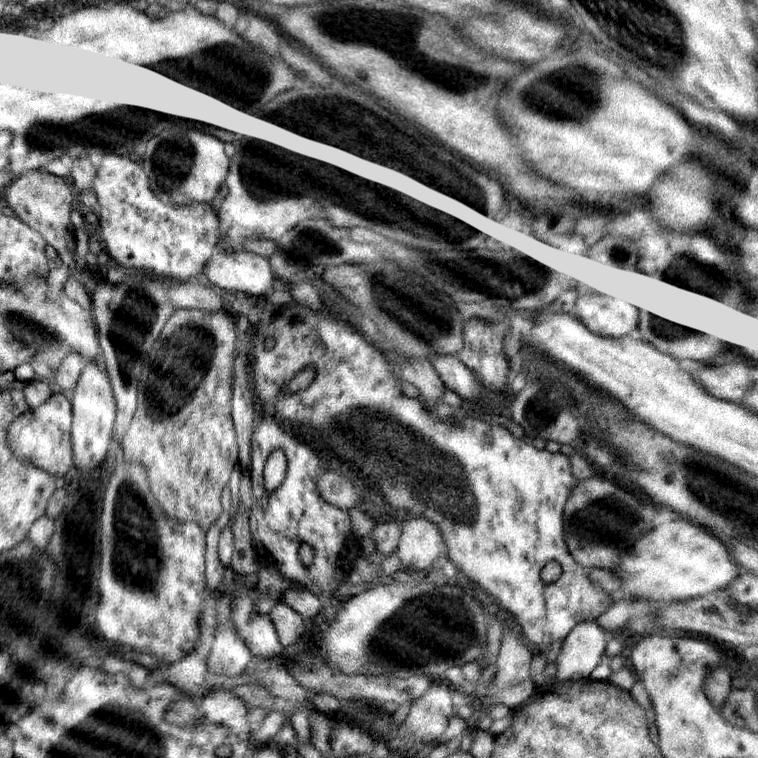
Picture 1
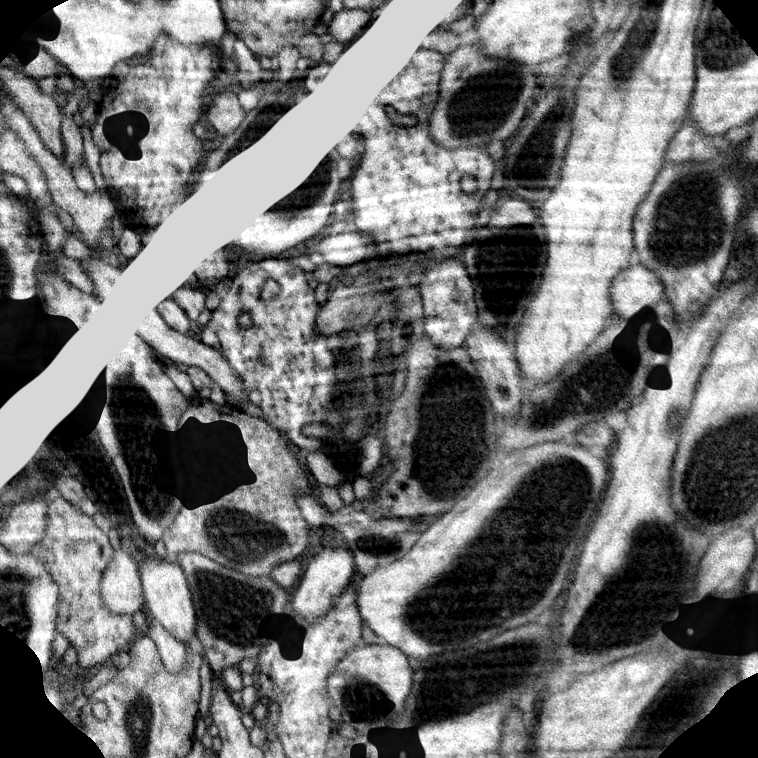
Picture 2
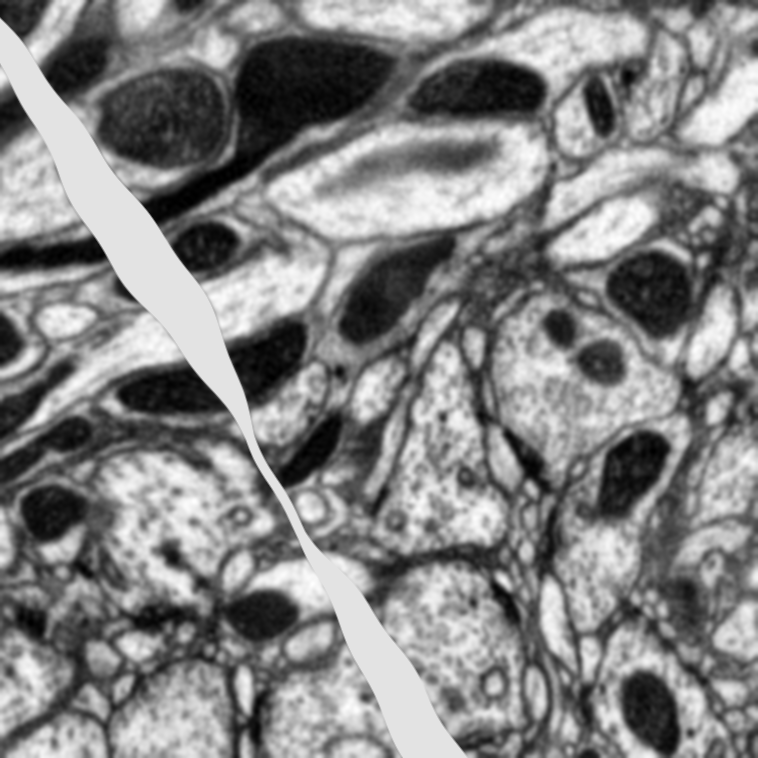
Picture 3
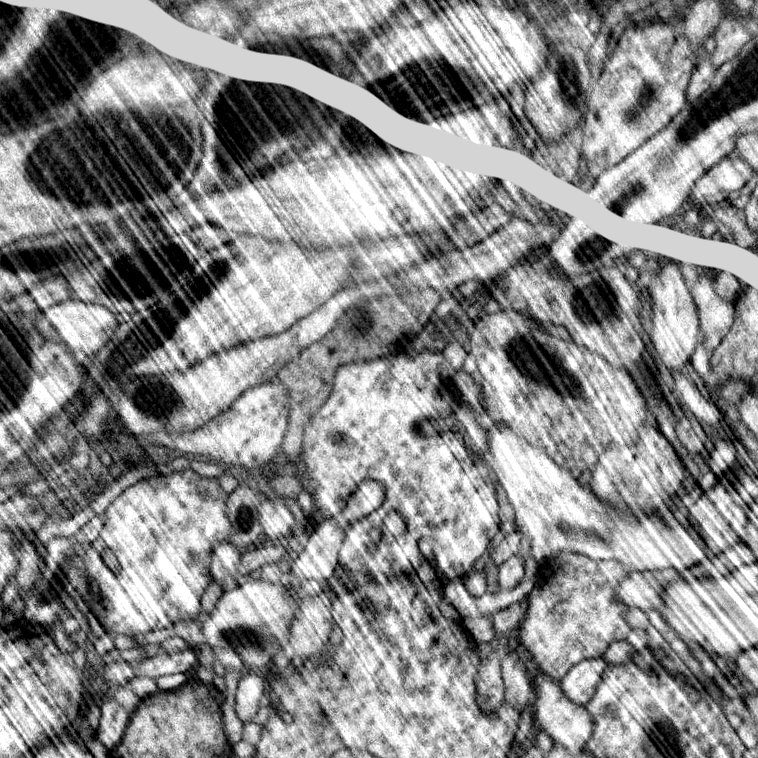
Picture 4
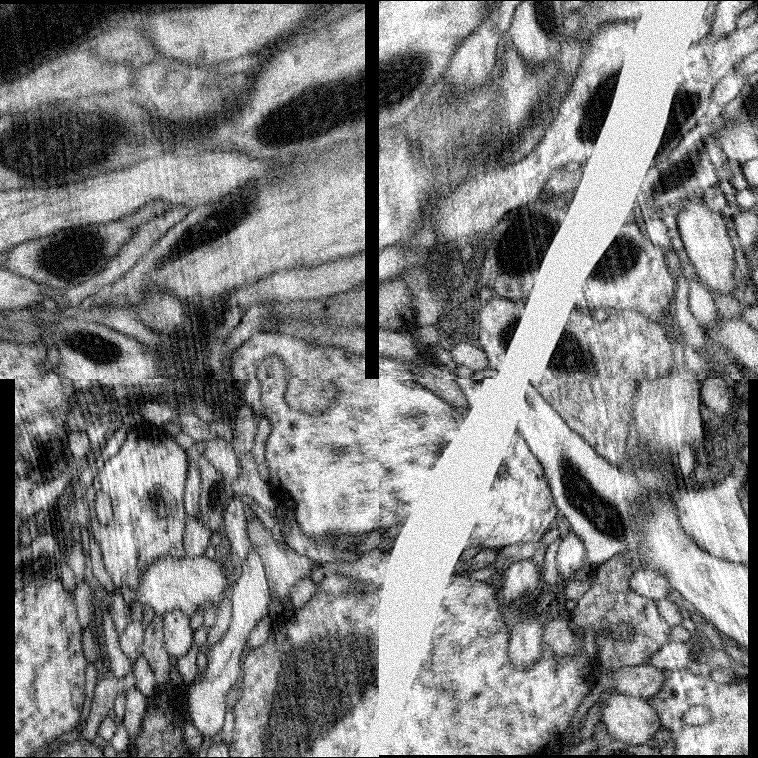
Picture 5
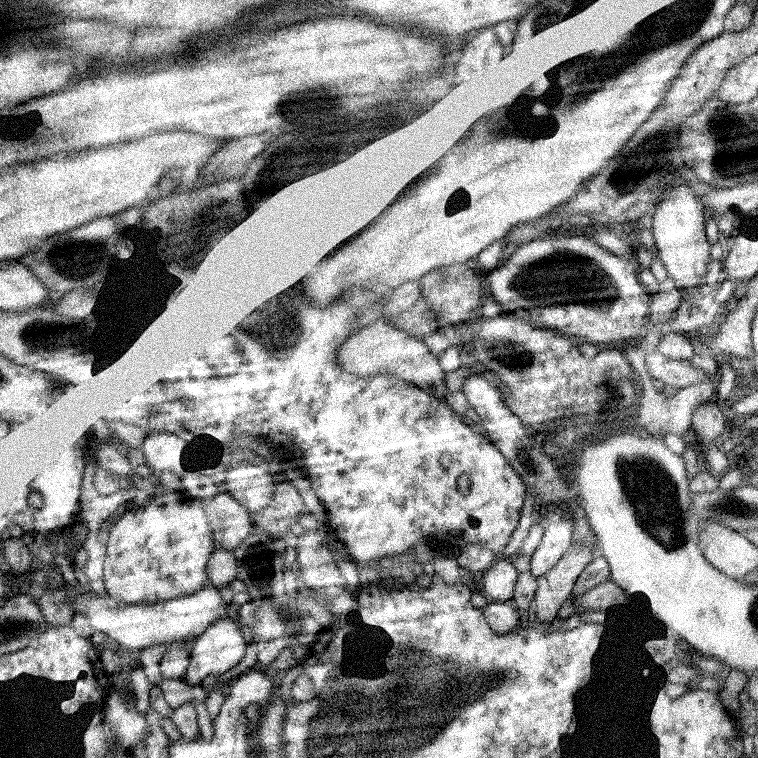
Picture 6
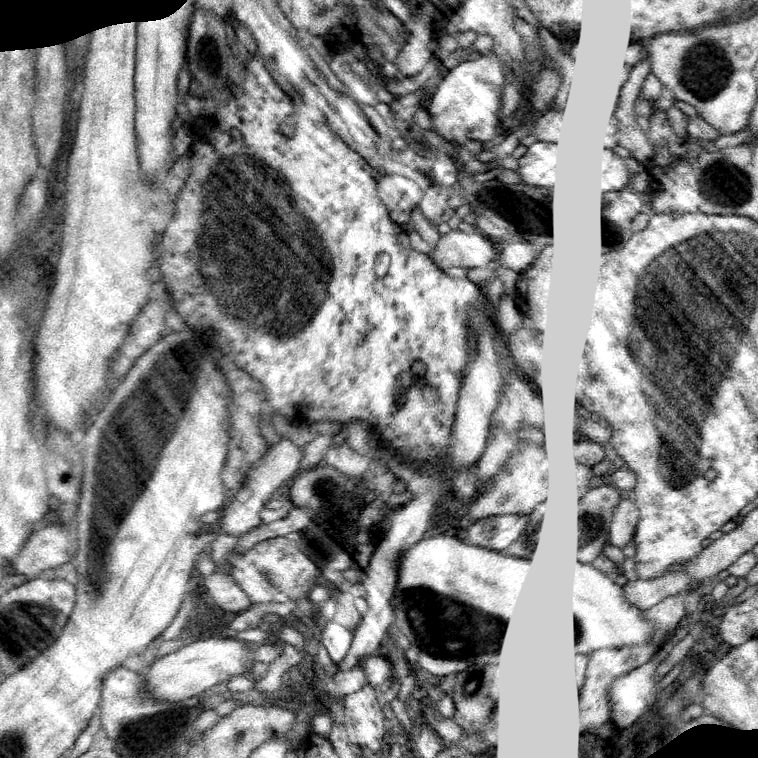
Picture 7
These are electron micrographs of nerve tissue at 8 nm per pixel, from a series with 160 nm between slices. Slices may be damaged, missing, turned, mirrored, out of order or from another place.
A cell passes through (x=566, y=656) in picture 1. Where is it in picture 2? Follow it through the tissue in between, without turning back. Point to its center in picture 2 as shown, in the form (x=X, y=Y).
(x=343, y=25)

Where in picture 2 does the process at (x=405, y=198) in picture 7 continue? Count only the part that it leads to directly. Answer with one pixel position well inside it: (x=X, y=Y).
(x=346, y=250)

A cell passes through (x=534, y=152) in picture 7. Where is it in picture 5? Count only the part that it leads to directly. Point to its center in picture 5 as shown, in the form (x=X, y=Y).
(x=178, y=634)

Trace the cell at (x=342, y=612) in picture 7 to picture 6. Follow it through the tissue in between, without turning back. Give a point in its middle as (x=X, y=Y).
(x=665, y=371)

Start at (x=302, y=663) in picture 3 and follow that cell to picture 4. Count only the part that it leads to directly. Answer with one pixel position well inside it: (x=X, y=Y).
(x=310, y=635)

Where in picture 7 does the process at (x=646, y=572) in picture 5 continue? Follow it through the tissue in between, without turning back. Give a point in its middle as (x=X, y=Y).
(x=625, y=520)

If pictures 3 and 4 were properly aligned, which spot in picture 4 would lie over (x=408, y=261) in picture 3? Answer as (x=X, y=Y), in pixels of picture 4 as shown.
(x=387, y=283)

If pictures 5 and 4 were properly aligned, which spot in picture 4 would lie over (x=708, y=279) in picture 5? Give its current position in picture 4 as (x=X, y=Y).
(x=666, y=325)

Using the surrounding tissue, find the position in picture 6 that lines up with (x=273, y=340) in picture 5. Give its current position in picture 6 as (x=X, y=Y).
(x=350, y=378)

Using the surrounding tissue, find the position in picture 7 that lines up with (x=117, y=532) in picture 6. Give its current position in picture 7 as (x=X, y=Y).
(x=435, y=78)

